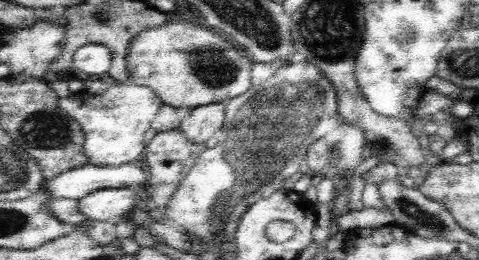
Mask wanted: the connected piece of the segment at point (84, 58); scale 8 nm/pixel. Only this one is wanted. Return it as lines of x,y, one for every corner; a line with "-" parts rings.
86,44
79,47
71,60
71,69
87,74
103,74
111,68
112,54
104,44

